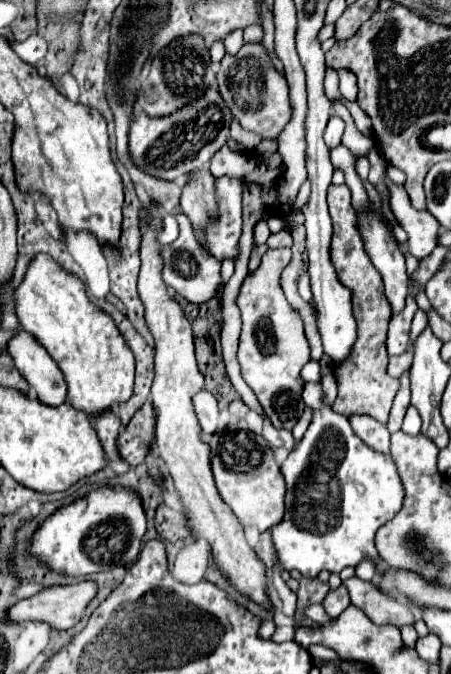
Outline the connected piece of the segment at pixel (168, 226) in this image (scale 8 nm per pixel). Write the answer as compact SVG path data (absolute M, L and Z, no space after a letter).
M167 214L167 216L165 216L165 228L161 230L161 236L159 236L159 244L161 244L161 246L167 246L167 244L171 244L177 236L179 236L179 224L177 224L177 220L175 220L171 214Z

